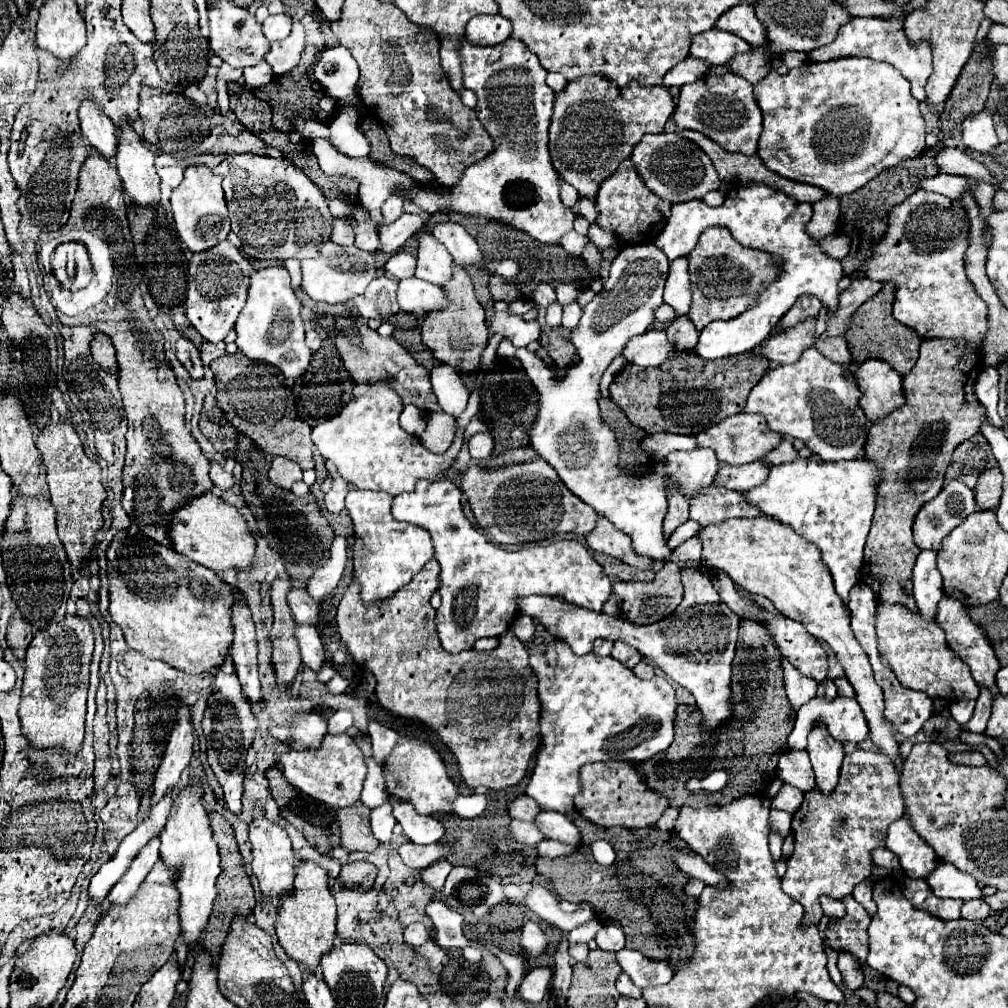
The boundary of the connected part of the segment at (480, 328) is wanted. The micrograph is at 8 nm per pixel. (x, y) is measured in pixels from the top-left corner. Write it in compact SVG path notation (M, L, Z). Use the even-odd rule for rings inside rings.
M453 265L451 283L443 285L443 293L447 295L447 307L443 307L443 311L429 311L425 315L425 321L421 325L423 343L441 363L473 371L481 363L481 353L487 347L489 339L489 331L485 325L485 309L475 297L469 273L459 265Z

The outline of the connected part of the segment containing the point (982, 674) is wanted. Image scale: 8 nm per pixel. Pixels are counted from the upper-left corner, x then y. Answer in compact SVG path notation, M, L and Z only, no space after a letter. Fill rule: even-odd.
M945 595L941 601L939 601L939 607L937 607L937 623L941 625L941 629L947 633L947 643L949 647L959 655L959 659L963 659L969 667L971 667L971 673L973 673L973 679L979 687L985 687L991 691L991 695L997 695L999 689L995 685L995 673L999 671L999 663L997 663L997 657L995 657L995 651L993 647L987 643L981 627L977 627L977 623L971 621L971 617L967 615L965 607L961 601Z

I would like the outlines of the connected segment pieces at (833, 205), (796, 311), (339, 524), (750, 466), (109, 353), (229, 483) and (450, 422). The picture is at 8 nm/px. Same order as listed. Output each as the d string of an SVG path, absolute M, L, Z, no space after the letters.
M825 195L825 199L821 199L813 205L813 209L815 209L815 213L807 225L807 233L813 239L823 239L825 235L829 235L837 229L837 221L839 221L839 213L841 213L839 197Z
M803 295L795 301L795 305L783 315L781 319L781 331L791 329L795 323L799 323L801 319L809 319L809 317L817 317L821 311L821 301L813 295Z
M343 511L339 515L325 515L325 517L329 519L335 535L341 535L341 537L353 535L353 521L351 521L351 517L349 517L347 511Z
M747 463L743 467L721 465L719 475L715 475L715 487L735 489L739 493L749 491L767 479L769 467L765 463Z
M97 333L95 339L91 341L91 351L93 351L93 359L95 359L107 373L117 375L119 363L117 363L117 359L115 359L113 343L111 343L111 339L107 339L107 335Z
M211 461L211 479L213 479L215 487L219 487L223 491L229 489L229 487L233 487L233 483L235 483L233 473L227 473L217 461Z
M447 413L429 415L427 429L419 437L423 447L433 453L445 453L455 437L455 417Z

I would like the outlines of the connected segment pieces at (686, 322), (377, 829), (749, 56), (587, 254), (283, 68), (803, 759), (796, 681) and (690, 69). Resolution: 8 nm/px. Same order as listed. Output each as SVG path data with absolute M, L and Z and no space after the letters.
M679 317L675 319L667 329L665 329L669 341L679 349L679 351L693 351L695 343L699 341L699 331L695 331L693 323L689 317Z
M385 801L383 805L379 805L379 807L375 807L371 811L371 829L373 829L373 835L381 843L389 843L395 823L397 823L397 819L395 819L395 815L391 811L391 803L389 801Z
M753 47L751 53L743 53L743 55L735 55L735 59L731 61L729 69L741 77L745 77L749 83L759 83L769 71L771 71L771 63L773 59L763 53L763 51L757 51Z
M587 243L585 251L583 251L583 259L587 261L591 273L595 275L595 279L599 277L599 261L601 261L601 253L597 247L593 247L593 243Z
M299 21L299 29L293 31L287 39L271 43L271 51L265 55L265 61L273 67L275 75L285 75L299 63L303 45L305 45L305 29Z
M793 749L785 751L779 757L777 777L783 779L785 783L795 785L803 793L813 791L815 789L815 779L813 779L813 769L811 769L807 749L803 749L803 751L793 751Z
M781 655L781 669L783 669L783 681L785 681L785 691L787 699L795 709L799 709L805 701L813 699L817 693L817 681L799 673L795 665L791 665L783 655Z
M687 57L681 63L677 63L671 71L667 71L663 85L665 87L683 87L685 83L693 83L695 79L699 79L707 71L709 71L709 67L703 61Z

